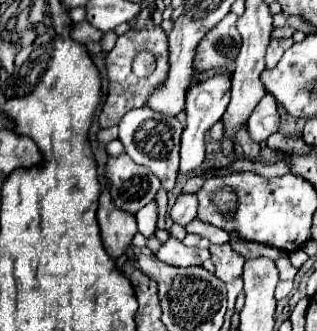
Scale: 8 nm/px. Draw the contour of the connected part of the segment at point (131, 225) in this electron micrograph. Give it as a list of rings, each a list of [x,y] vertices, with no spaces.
[[[108,186],[100,196],[100,206],[96,212],[98,226],[100,226],[100,236],[104,242],[106,252],[112,258],[120,258],[126,248],[132,244],[132,238],[138,234],[136,218],[128,212],[118,210],[108,194]]]

